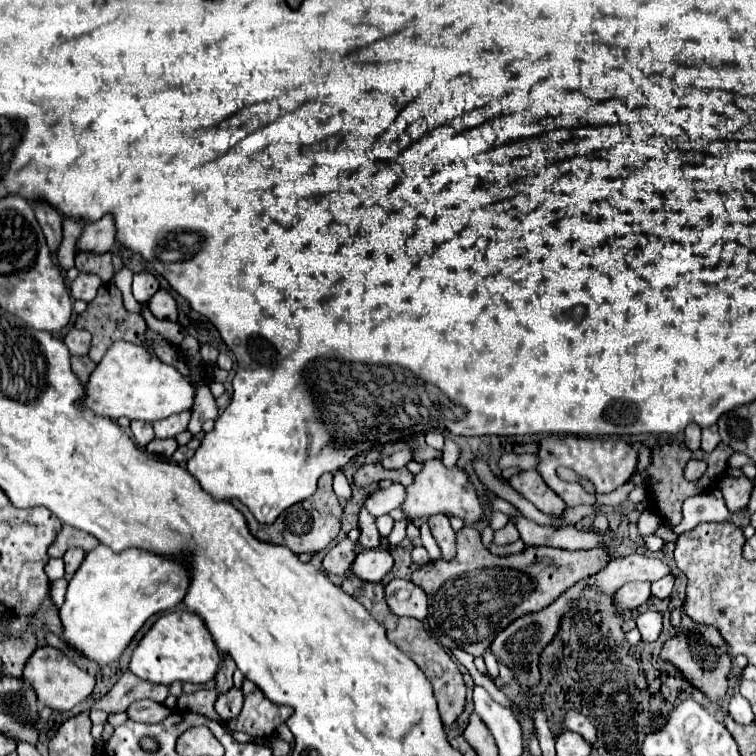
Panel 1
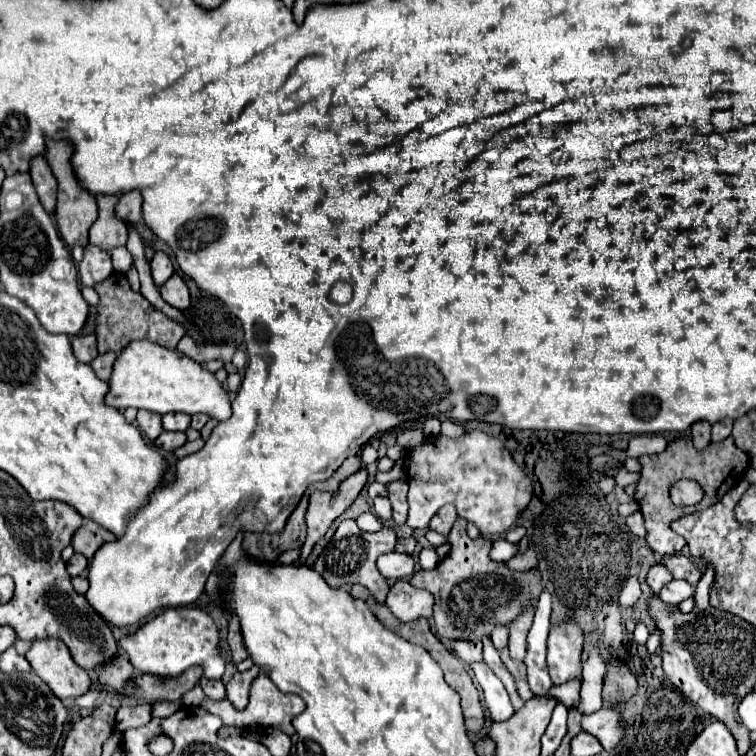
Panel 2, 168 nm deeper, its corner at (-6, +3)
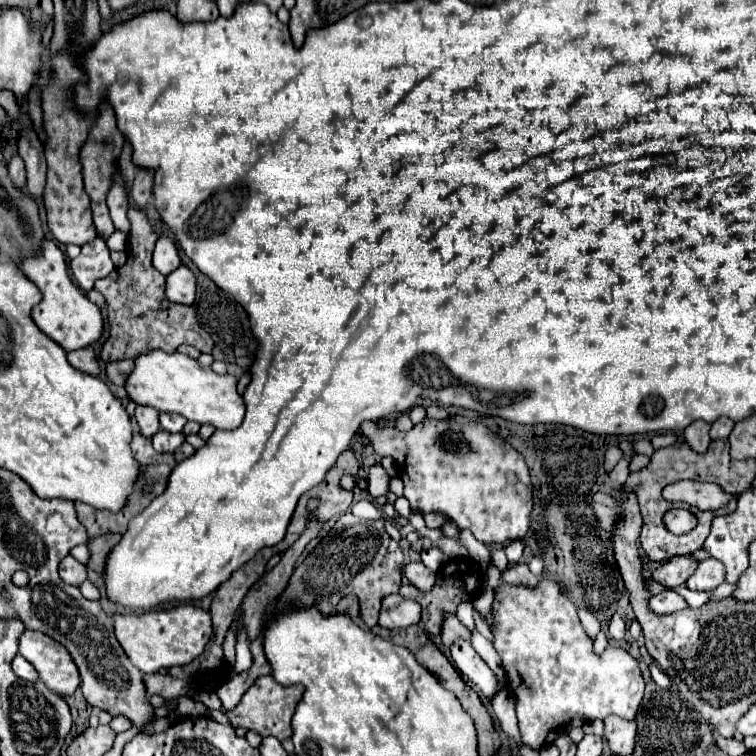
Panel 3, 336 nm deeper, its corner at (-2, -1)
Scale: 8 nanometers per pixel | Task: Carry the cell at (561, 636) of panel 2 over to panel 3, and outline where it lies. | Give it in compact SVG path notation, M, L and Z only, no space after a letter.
M492 565L486 569L486 581L494 589L496 597L492 603L492 645L502 659L504 671L516 671L522 685L520 689L512 689L516 699L515 711L518 727L522 733L524 745L532 749L542 749L546 743L552 741L554 735L560 731L564 733L566 727L582 727L586 721L604 719L608 715L618 715L622 719L634 721L638 711L642 709L642 695L644 695L644 677L640 673L638 661L624 649L616 645L608 645L604 653L594 651L594 641L586 635L574 603L566 597L560 585L546 581L538 583L538 587L524 587L524 585L510 585L500 579L500 571Z

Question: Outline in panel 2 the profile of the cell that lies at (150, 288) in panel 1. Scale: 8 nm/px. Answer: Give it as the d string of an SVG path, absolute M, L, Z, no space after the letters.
M156 253L152 257L152 261L150 261L150 271L152 271L154 285L160 287L160 285L164 285L170 279L170 275L174 273L174 267L172 267L172 261L168 259L168 255Z

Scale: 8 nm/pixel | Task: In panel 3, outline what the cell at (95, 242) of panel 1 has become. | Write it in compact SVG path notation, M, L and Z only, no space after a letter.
M140 169L136 179L134 179L134 185L132 185L132 197L134 197L134 203L138 207L144 207L146 203L152 201L152 181L154 181L154 171L152 169Z

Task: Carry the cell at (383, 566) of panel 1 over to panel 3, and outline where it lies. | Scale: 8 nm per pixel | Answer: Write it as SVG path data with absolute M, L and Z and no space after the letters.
M424 563L406 565L404 567L404 577L408 579L408 583L412 583L420 591L428 591L436 583L436 573L430 571Z

